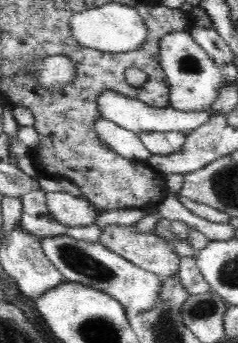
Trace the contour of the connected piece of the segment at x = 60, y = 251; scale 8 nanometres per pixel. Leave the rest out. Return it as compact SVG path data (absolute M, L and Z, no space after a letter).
M64 234L64 236L40 238L40 244L46 256L62 273L64 282L85 284L109 294L123 306L128 319L154 308L160 288L162 288L162 279L139 266L134 266L118 253L108 250L99 240L98 242L84 242Z

